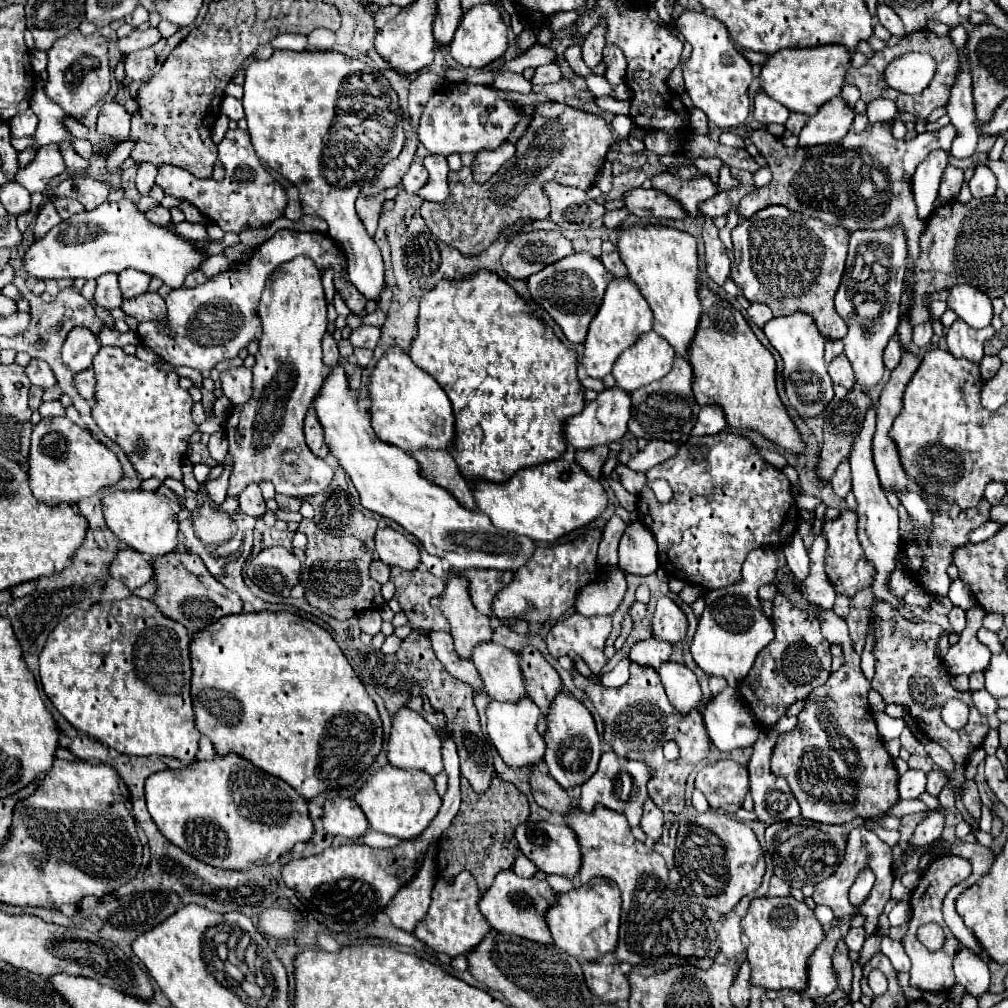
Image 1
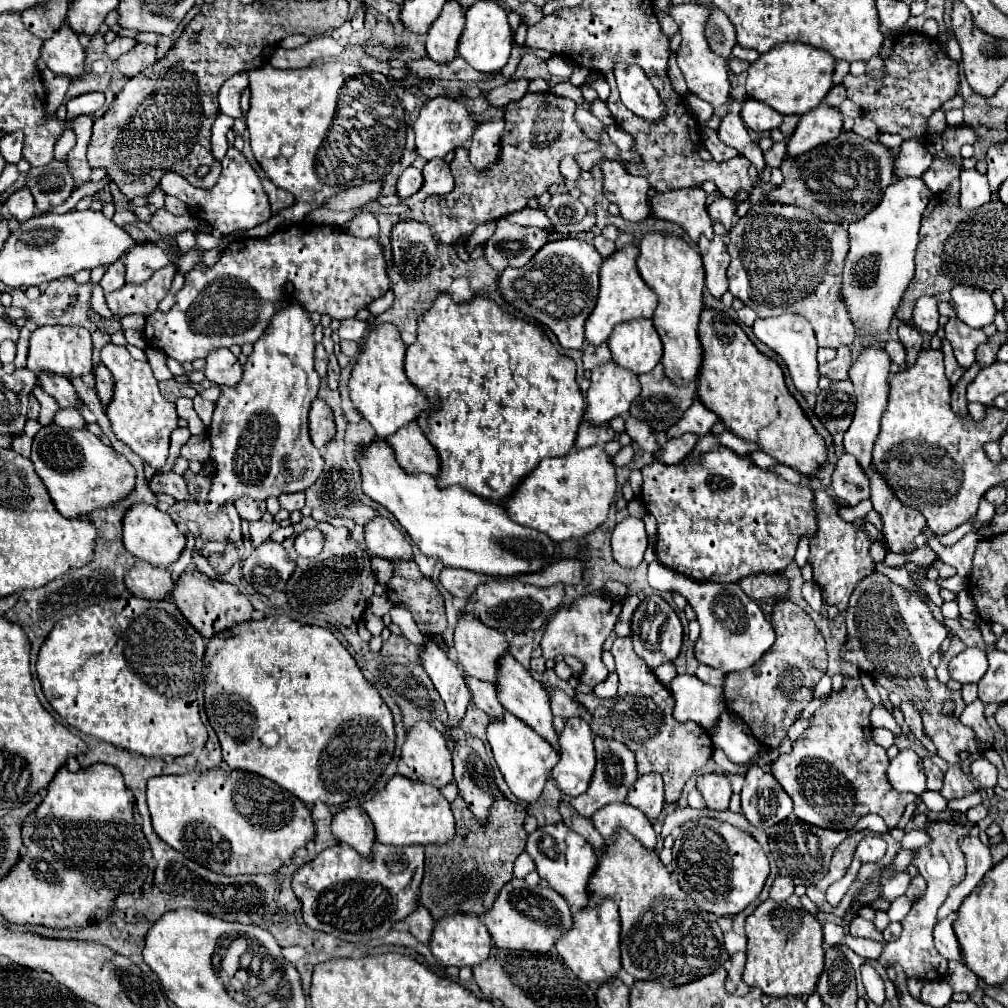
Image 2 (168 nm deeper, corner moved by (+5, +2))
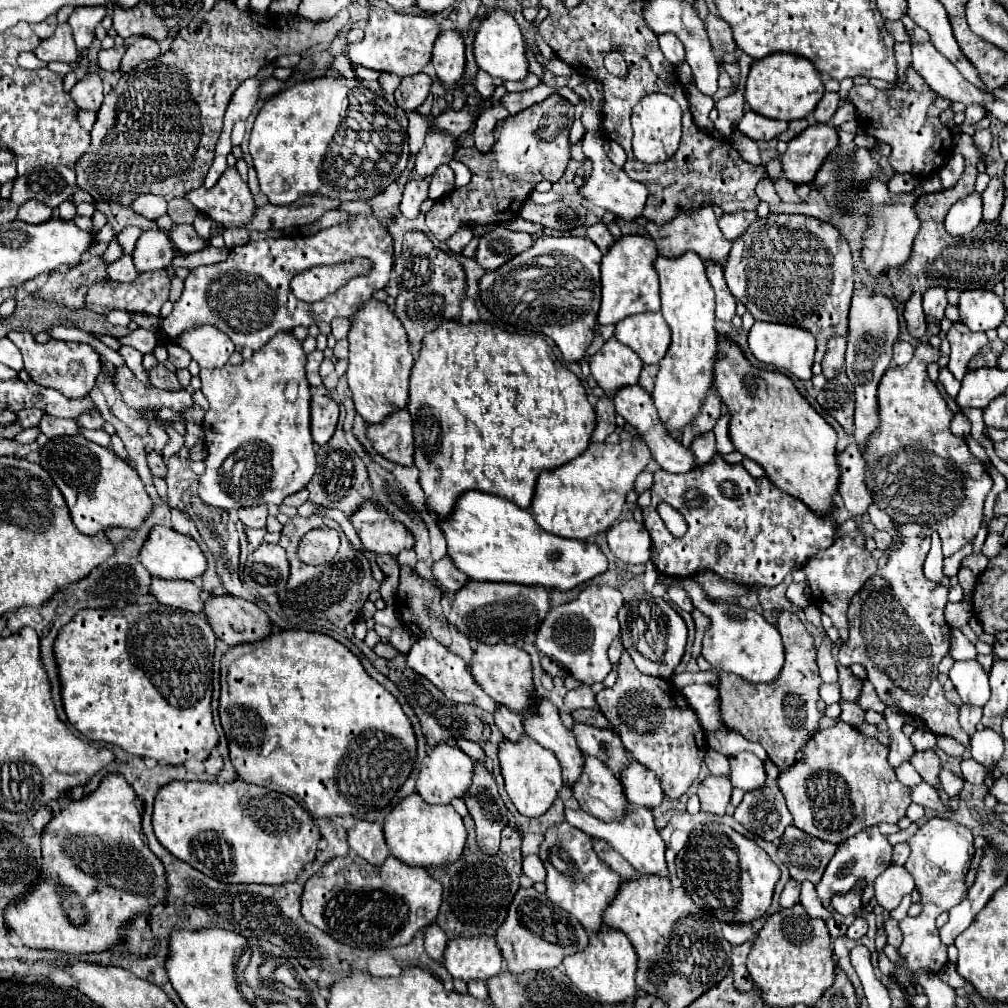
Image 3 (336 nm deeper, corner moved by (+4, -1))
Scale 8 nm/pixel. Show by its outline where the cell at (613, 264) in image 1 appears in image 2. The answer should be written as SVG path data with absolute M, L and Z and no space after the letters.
M601 234L593 238L593 244L595 244L597 252L599 252L603 258L607 258L607 256L611 256L611 254L615 252L615 244L613 244L611 240L607 240L605 236L601 236Z

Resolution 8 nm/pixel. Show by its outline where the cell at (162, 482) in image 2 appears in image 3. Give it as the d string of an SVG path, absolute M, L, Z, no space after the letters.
M156 451L148 453L148 467L150 467L150 471L152 471L152 475L154 475L154 477L166 479L166 475L168 475L166 463L164 463L164 459L162 459L162 457L160 457Z

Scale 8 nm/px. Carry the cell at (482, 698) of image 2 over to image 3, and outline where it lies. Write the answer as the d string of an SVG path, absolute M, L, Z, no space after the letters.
M498 705L496 711L494 711L494 721L496 721L496 727L504 733L506 739L518 739L524 733L522 715L514 715L508 707Z

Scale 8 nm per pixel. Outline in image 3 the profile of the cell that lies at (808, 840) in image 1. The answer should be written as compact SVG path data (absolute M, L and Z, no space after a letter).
M788 825L778 843L778 857L788 867L792 879L800 883L802 881L818 883L836 849L838 845L814 839L812 835L800 831L798 827Z

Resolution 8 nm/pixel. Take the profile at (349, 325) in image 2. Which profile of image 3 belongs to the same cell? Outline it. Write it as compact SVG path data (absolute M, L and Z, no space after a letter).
M338 317L338 319L334 319L330 325L332 325L332 335L334 335L336 339L346 339L346 337L348 337L348 331L350 331L350 319Z

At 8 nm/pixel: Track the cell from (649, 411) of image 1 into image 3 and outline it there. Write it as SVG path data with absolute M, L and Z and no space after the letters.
M644 365L642 367L642 375L640 375L640 387L644 387L648 393L652 393L654 389L654 379L658 373L658 365Z

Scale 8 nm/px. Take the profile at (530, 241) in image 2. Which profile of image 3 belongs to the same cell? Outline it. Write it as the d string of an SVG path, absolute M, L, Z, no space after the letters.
M496 227L494 231L486 233L480 239L480 245L476 251L476 261L486 271L496 271L512 257L528 251L532 245L534 245L532 235L516 233L516 231L510 231L506 227Z

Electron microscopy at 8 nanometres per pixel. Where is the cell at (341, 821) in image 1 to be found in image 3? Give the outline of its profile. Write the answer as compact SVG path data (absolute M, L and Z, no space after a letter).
M364 819L356 821L356 825L348 829L348 843L356 855L360 855L372 865L382 865L384 859L390 857L380 823Z

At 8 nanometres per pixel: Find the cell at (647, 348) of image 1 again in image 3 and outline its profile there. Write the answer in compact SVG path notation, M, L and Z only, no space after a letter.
M660 313L634 315L616 323L614 337L630 347L644 365L660 363L670 345L670 329Z

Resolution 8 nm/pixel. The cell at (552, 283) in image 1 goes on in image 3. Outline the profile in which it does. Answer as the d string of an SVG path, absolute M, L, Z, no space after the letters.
M542 235L526 255L480 279L482 303L508 325L552 337L568 363L580 361L594 339L600 309L600 259L602 251L586 237Z

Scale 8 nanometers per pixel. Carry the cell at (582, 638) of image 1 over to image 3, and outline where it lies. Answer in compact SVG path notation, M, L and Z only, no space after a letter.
M606 585L584 587L574 601L550 609L550 615L546 617L546 623L542 623L536 637L538 651L550 659L564 663L570 675L582 685L604 681L604 677L612 669L612 663L608 661L608 647L620 633L618 609L622 605L624 601L618 589Z

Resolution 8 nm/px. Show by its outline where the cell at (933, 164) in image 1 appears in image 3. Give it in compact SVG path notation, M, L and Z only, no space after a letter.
M878 179L876 183L868 183L866 191L868 191L866 197L872 201L870 205L872 211L868 215L868 227L864 229L860 255L862 255L864 269L874 277L878 277L882 273L888 273L888 269L900 269L902 265L906 265L906 261L912 255L912 245L920 231L920 219L916 215L918 195L916 193L890 195L888 185Z

